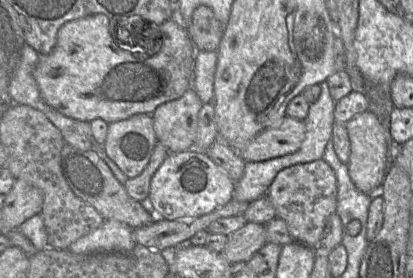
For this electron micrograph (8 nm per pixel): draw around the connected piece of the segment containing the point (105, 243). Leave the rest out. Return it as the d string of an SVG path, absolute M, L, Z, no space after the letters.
M104 220L95 230L73 242L68 251L74 254L129 253L135 246L133 229L117 220Z

